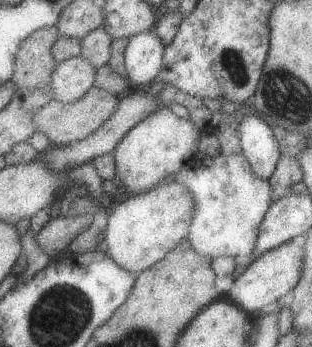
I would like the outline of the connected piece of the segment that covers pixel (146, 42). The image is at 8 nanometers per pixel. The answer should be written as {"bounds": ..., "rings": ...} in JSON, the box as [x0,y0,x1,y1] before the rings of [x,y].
{"bounds":[126,30,168,87],"rings":[[[155,30],[132,38],[126,58],[134,87],[152,84],[163,73],[168,46]]]}

